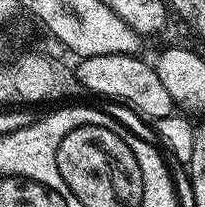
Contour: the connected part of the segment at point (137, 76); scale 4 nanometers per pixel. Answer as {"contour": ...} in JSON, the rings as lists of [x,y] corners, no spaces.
{"contour":[[[98,54],[96,57],[84,57],[73,65],[80,86],[90,95],[107,96],[110,100],[119,100],[127,104],[134,112],[142,116],[150,116],[151,121],[171,115],[175,105],[167,88],[160,82],[153,63],[142,61],[141,55],[128,54]]]}

